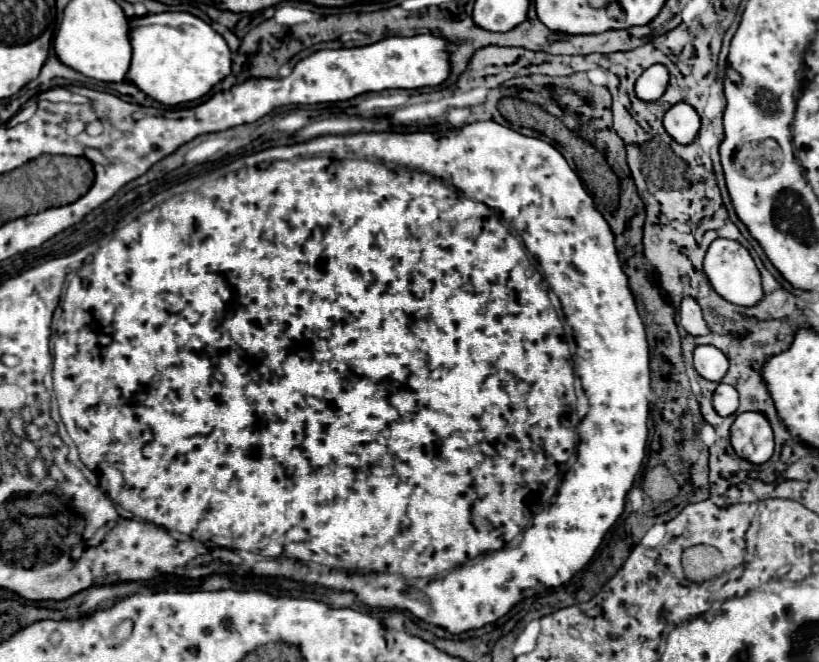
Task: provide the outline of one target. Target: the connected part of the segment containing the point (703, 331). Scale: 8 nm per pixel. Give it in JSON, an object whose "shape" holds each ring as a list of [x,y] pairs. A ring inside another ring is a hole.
{"shape":[[[683,297],[681,301],[681,307],[679,307],[679,323],[681,327],[691,333],[691,335],[707,335],[709,333],[709,327],[703,319],[703,313],[699,303],[693,299],[693,297]]]}

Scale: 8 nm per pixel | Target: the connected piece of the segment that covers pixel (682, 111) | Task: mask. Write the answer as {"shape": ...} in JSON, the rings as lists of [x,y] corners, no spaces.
{"shape":[[[677,103],[665,113],[663,125],[677,143],[687,145],[699,131],[699,115],[689,103]]]}

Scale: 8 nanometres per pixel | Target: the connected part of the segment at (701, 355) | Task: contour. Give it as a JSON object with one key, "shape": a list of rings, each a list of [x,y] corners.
{"shape":[[[697,345],[695,349],[695,369],[707,381],[721,381],[729,369],[729,361],[723,351],[713,345]]]}

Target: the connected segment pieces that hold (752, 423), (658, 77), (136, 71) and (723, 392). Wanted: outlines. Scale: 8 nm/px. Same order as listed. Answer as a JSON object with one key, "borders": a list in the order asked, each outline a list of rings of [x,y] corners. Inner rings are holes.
{"borders":[[[[741,413],[731,425],[731,445],[741,459],[765,463],[773,453],[773,433],[761,413]]],[[[651,65],[649,69],[643,71],[643,75],[635,83],[635,93],[643,101],[657,101],[663,91],[667,89],[669,81],[669,71],[665,65]]],[[[149,13],[133,17],[129,25],[133,59],[127,79],[163,105],[195,101],[231,73],[231,51],[225,39],[191,13]]],[[[719,383],[719,387],[713,393],[713,407],[721,417],[733,415],[739,407],[739,395],[737,389],[733,385],[727,383]]]]}

